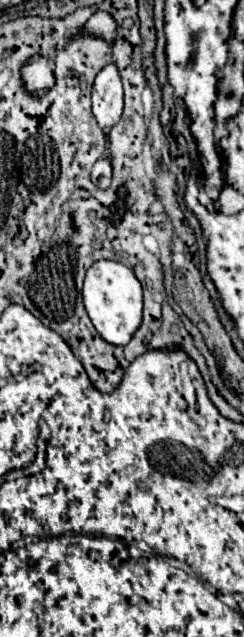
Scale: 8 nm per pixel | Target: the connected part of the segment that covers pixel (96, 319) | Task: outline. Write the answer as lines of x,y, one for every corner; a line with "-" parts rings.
99,260
87,270
81,294
83,294
85,310
97,334
105,342
115,346
129,344
129,340
133,338
135,330
141,324
141,310
143,310
143,290
133,270
115,260

